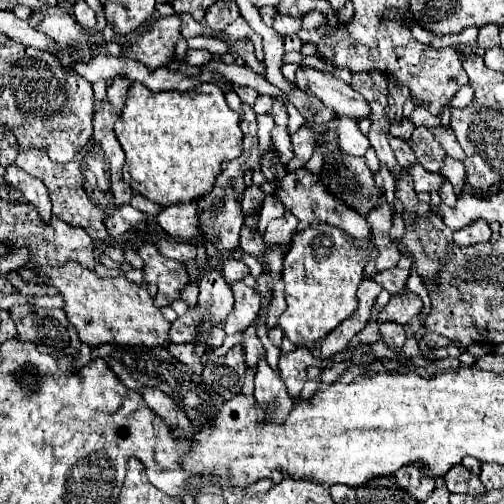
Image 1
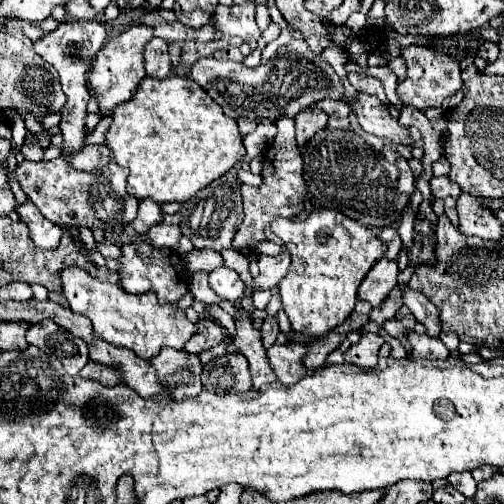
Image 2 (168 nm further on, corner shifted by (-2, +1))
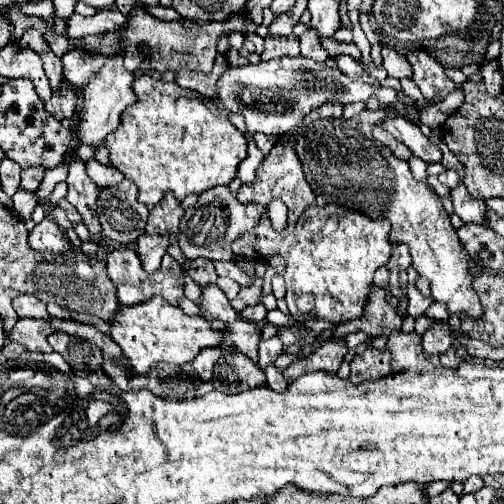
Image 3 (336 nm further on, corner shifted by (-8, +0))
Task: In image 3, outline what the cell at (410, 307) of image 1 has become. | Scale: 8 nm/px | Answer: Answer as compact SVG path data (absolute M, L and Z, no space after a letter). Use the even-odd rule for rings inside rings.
M396 331L388 337L388 349L392 353L392 371L434 371L434 365L424 357L422 341L416 331Z

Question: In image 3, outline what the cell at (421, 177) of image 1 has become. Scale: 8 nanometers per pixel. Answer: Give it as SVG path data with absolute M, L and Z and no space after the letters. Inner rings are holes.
M462 183L450 191L450 199L454 205L454 213L460 215L462 221L486 223L486 203L482 199L474 199L470 193L466 193L466 187Z

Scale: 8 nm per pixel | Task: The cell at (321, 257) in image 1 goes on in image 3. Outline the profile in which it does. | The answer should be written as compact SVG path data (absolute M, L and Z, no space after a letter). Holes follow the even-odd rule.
M324 205L324 207L308 207L294 229L298 241L292 245L288 257L286 257L286 303L290 309L290 315L296 321L302 319L324 319L330 323L342 323L350 321L362 315L364 299L368 297L368 287L372 283L372 277L376 269L388 263L391 257L392 245L388 241L390 225L386 219L370 219L358 211L350 211L338 205Z

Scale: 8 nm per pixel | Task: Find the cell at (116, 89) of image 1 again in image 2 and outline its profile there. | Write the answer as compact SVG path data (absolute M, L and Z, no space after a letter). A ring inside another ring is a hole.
M106 116L106 118L102 118L100 120L100 124L96 126L96 130L94 132L90 132L88 136L86 136L86 142L88 144L104 144L104 130L106 130L106 126L110 124L110 116Z

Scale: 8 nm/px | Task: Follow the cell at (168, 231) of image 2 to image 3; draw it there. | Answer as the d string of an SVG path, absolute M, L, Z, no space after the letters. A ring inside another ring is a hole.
M140 235L138 237L138 255L142 259L142 267L148 273L154 273L160 267L162 255L168 251L170 235Z

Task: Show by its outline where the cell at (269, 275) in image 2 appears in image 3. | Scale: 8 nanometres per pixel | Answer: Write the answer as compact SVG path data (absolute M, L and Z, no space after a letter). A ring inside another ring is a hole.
M256 277L256 279L252 281L252 285L242 287L242 291L238 293L238 297L232 301L234 309L236 309L236 311L242 311L242 309L248 307L248 305L260 303L260 299L262 299L262 283L264 283L264 279Z

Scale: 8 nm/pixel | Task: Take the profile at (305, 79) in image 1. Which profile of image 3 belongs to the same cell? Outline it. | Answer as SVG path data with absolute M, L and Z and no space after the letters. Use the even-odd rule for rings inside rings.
M386 117L384 121L378 121L374 125L388 131L396 141L404 143L422 161L438 163L442 159L442 151L420 131L420 127L416 123L412 123L404 117Z

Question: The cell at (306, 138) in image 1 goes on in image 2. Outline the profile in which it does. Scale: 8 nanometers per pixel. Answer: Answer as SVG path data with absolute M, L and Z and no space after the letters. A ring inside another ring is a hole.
M310 106L306 110L302 110L296 118L296 138L298 138L298 146L306 144L306 140L310 136L314 136L314 132L322 130L328 122L328 114L316 106Z

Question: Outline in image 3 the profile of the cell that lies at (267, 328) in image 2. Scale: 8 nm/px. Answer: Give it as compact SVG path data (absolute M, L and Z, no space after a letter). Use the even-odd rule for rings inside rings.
M272 337L272 339L262 339L260 341L260 349L258 349L258 365L266 367L268 363L272 363L280 353L284 351L284 345L280 341L280 337Z

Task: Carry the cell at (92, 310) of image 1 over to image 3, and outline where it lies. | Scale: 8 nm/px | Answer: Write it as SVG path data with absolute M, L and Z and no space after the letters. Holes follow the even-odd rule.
M158 295L140 305L122 305L116 309L108 325L108 335L120 345L134 371L140 375L148 373L154 363L164 361L170 365L182 365L192 361L200 349L224 343L222 331L214 331L200 315L188 317L180 307L172 307Z

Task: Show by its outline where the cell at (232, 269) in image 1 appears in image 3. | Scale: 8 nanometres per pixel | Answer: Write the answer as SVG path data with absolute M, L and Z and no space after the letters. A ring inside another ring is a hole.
M218 277L216 285L220 285L220 289L226 293L228 299L234 299L238 295L238 291L240 291L240 285L236 285L236 281L232 281L228 277Z

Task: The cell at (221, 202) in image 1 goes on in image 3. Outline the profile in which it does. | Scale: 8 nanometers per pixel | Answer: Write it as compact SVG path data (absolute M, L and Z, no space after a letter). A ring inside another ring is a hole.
M226 185L208 189L198 195L196 205L186 209L184 217L180 219L180 235L178 235L180 249L188 259L204 257L204 259L232 261L232 247L230 247L232 241L240 237L240 233L252 231L258 225L262 213L264 213L262 205L240 203Z

